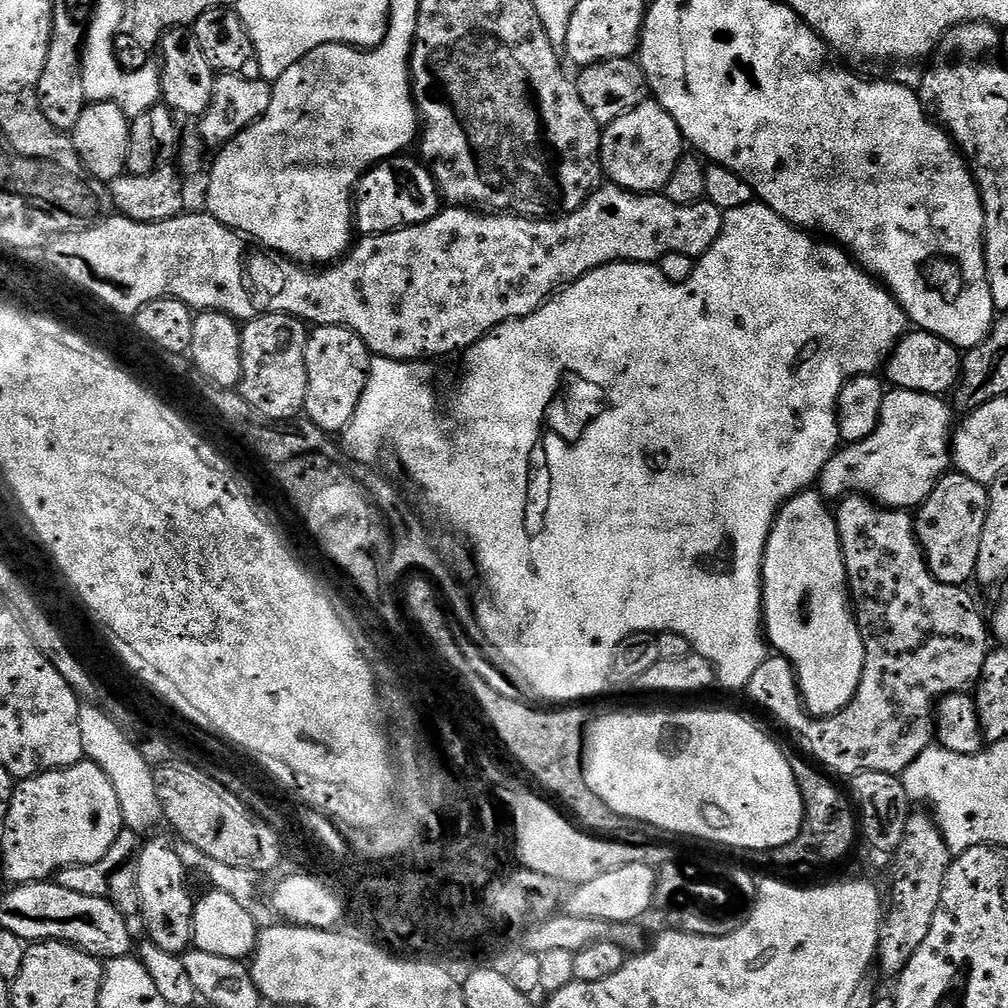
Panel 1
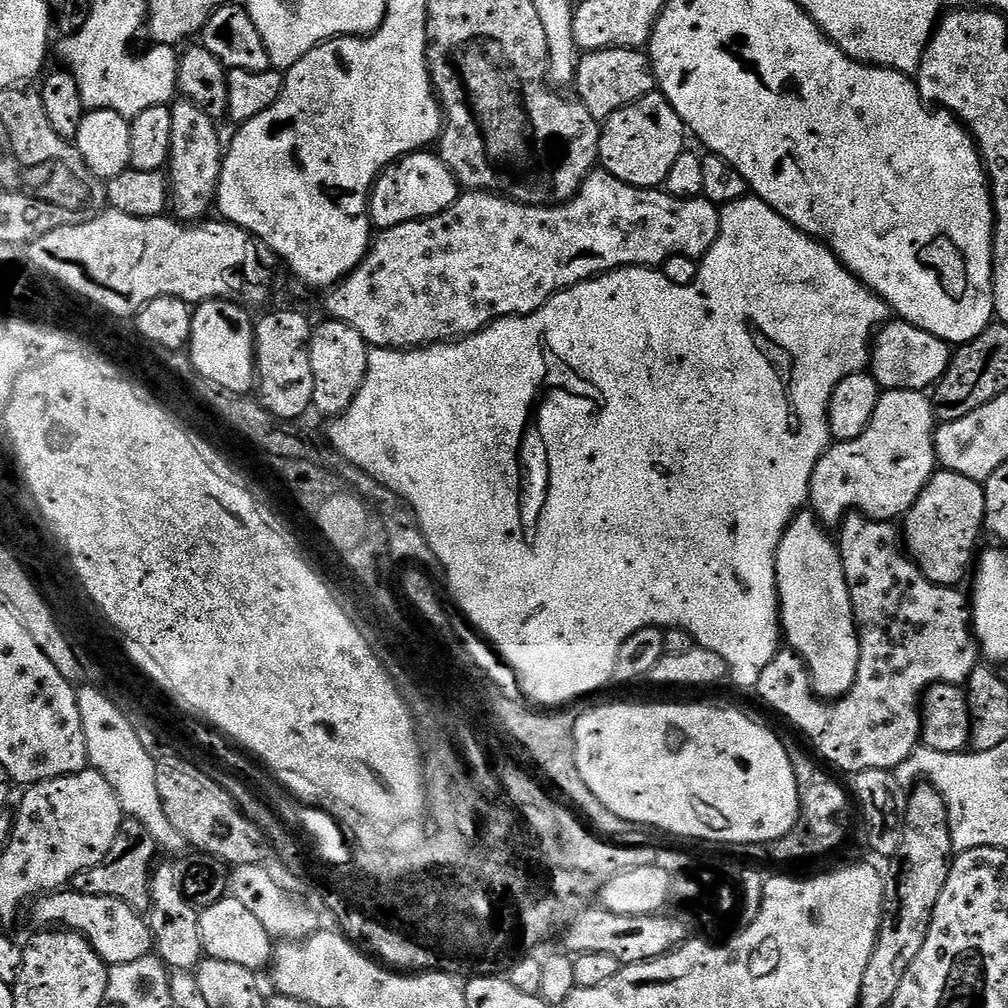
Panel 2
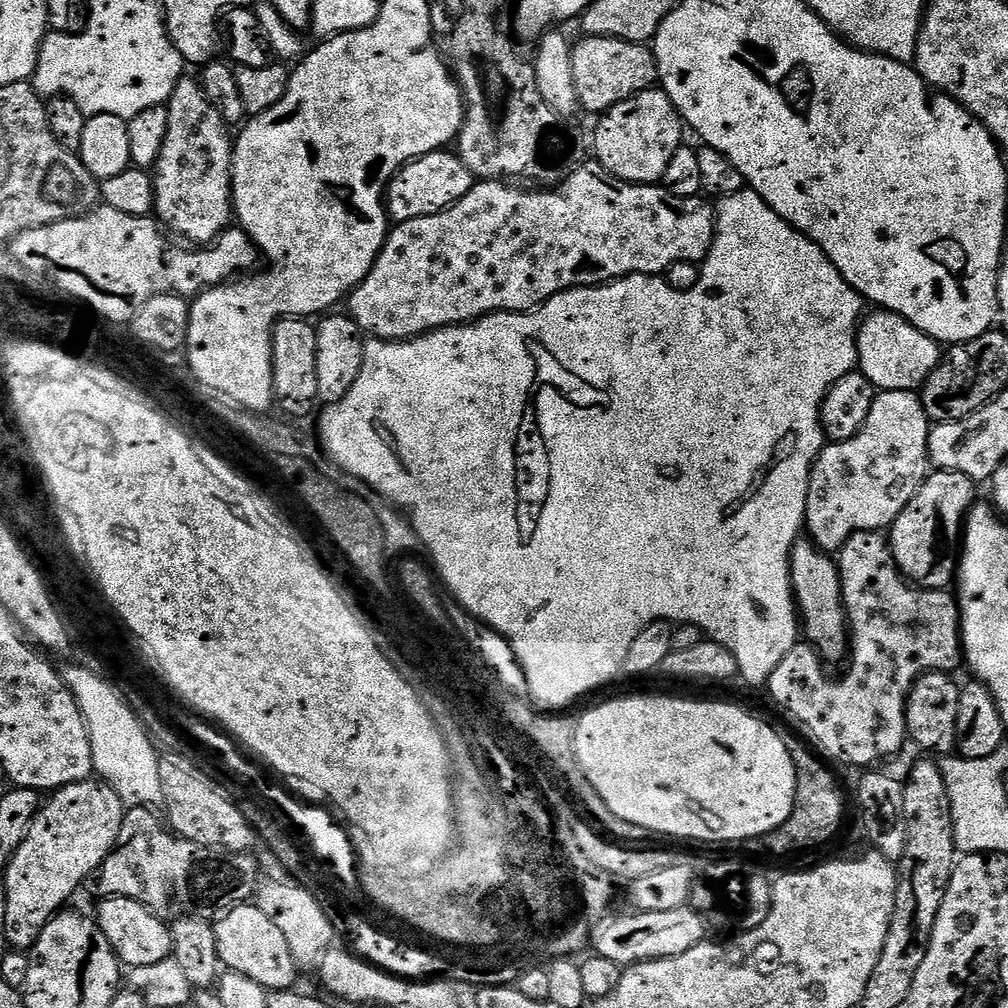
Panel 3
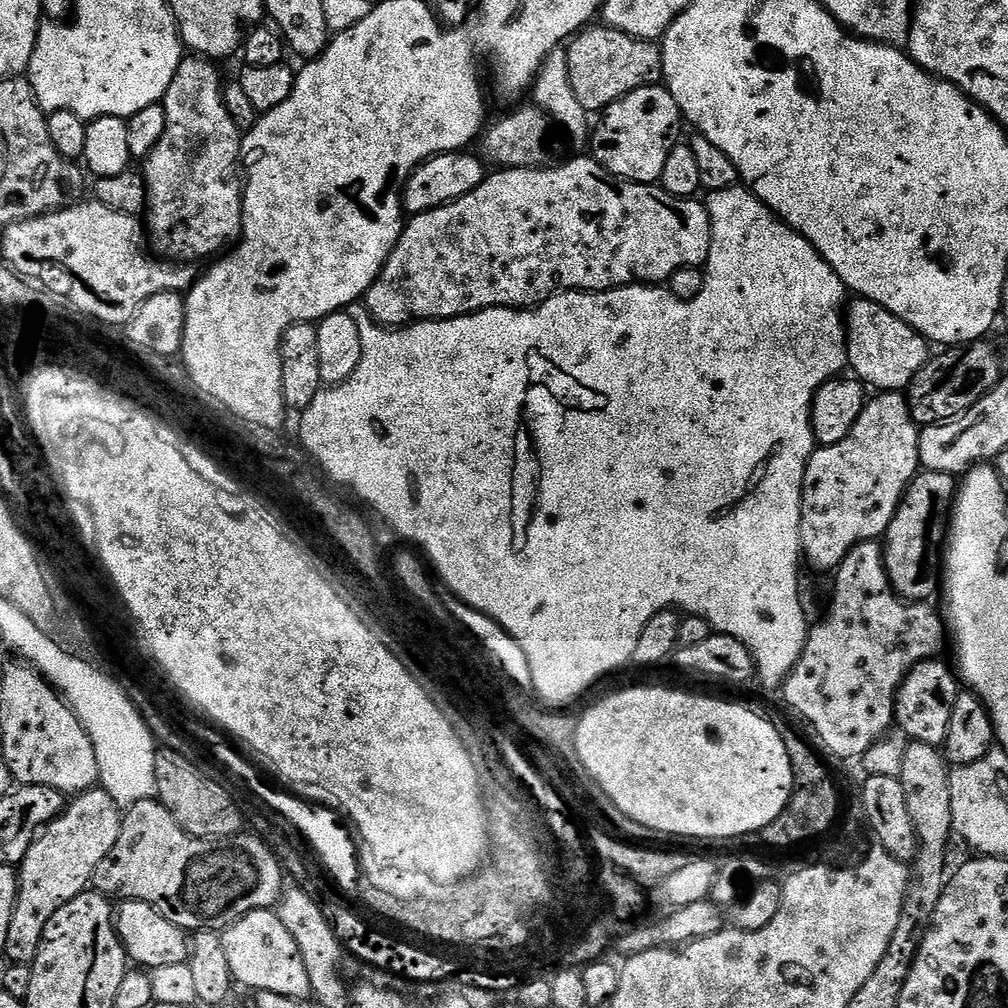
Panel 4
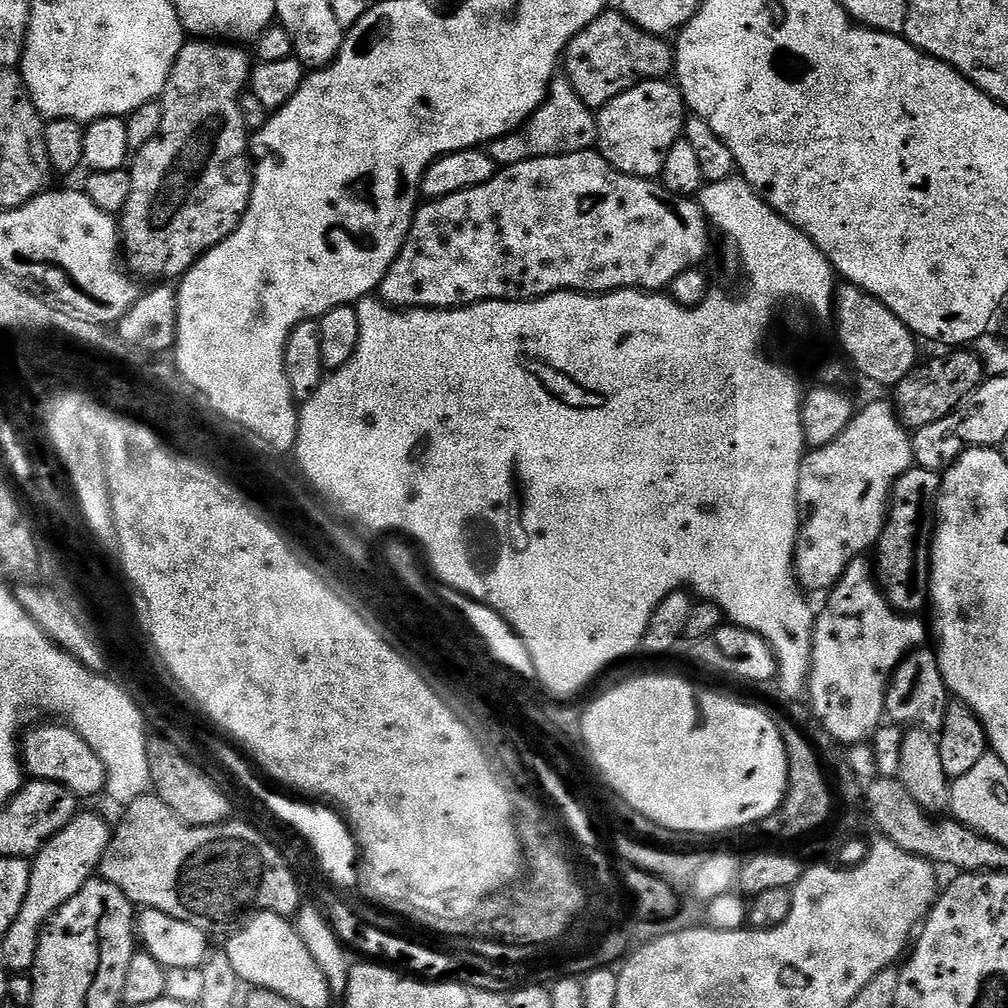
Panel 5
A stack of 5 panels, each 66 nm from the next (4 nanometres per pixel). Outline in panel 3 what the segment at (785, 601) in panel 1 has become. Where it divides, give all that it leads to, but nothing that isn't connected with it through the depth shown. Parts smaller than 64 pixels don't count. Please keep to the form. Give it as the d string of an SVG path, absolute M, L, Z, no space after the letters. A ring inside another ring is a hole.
M801 538L792 547L790 574L792 595L796 598L798 616L802 621L802 632L807 643L811 644L829 665L838 663L840 659L843 661L850 652L850 633L848 618L844 615L844 595L840 589L840 569L837 561L829 553L816 547L811 539Z

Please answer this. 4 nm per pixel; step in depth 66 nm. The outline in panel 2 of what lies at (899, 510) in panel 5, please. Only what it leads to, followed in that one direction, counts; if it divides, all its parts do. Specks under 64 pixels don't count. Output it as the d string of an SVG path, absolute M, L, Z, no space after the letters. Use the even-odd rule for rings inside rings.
M937 470L926 482L922 494L918 494L914 506L910 506L902 518L902 539L907 554L924 577L940 588L963 585L963 580L967 581L973 571L981 547L980 532L982 536L985 518L984 484L966 478L966 474Z

